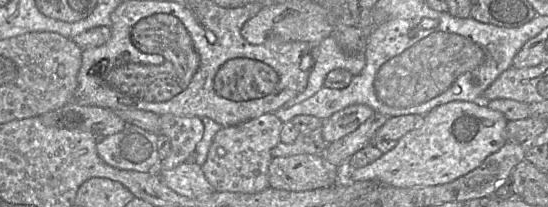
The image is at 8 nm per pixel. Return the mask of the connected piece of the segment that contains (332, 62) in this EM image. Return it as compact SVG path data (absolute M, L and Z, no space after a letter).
M329 35L315 44L312 55L315 63L309 75L306 89L287 101L280 109L290 108L312 97L324 86L326 76L334 69L345 69L356 76L365 67L364 51L354 54L346 53L338 44L334 35Z

